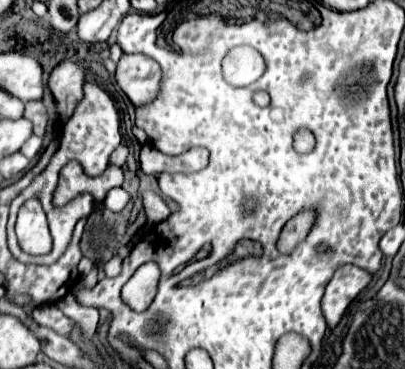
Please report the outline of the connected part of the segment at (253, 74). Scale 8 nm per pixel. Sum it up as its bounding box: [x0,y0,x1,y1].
[223,47,265,87]

